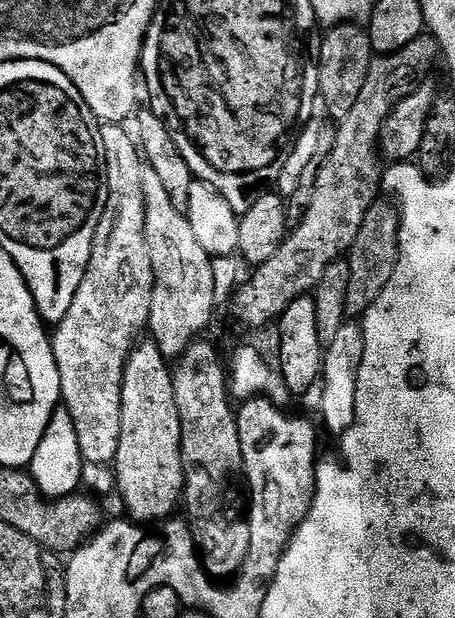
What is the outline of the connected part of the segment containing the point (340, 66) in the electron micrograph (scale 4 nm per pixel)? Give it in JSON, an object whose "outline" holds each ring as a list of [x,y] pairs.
{"outline":[[[339,22],[322,34],[322,47],[318,57],[318,93],[321,105],[326,105],[327,112],[332,116],[330,118],[334,120],[341,120],[348,116],[348,112],[352,112],[360,96],[360,88],[364,88],[370,63],[375,57],[369,33],[358,26],[361,25]]]}

